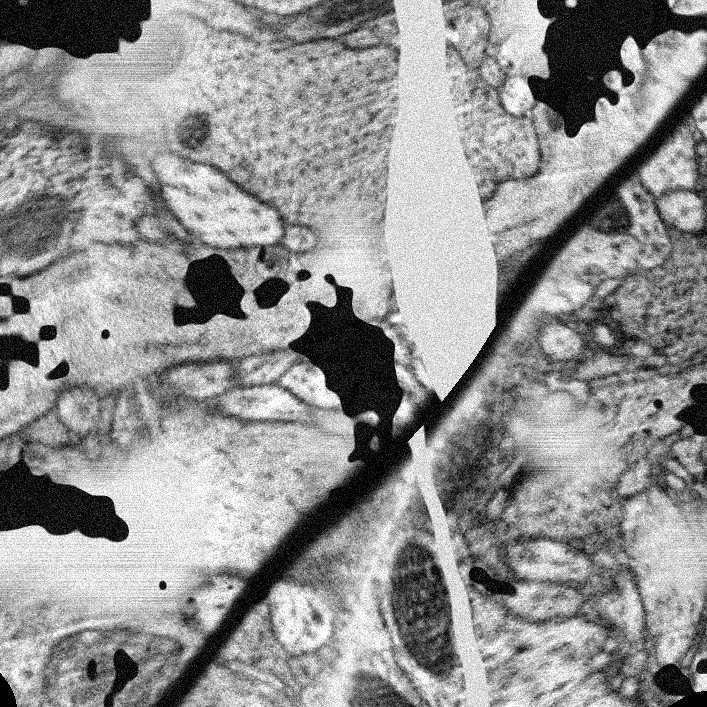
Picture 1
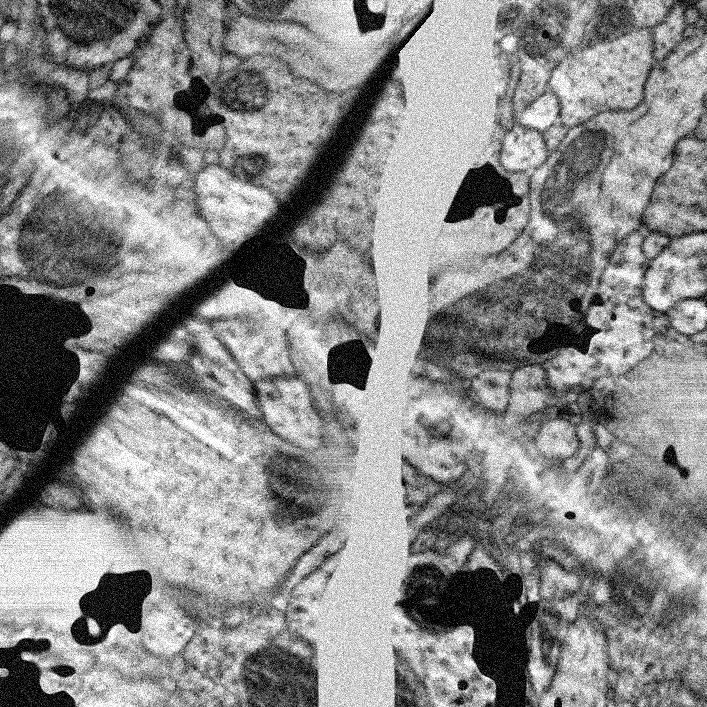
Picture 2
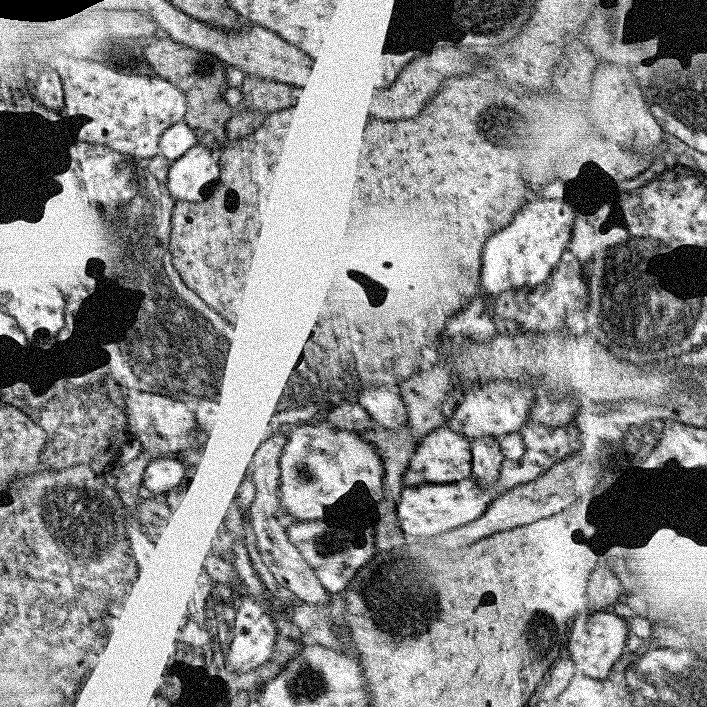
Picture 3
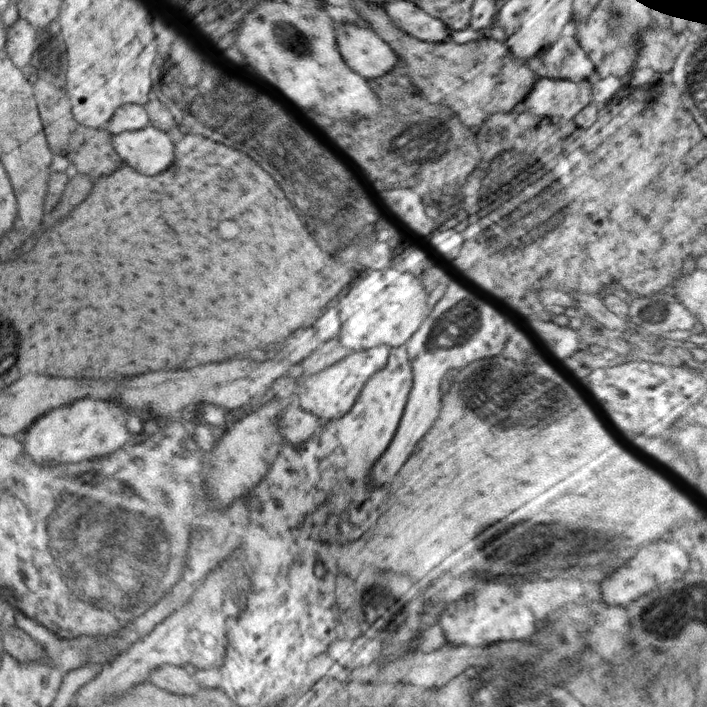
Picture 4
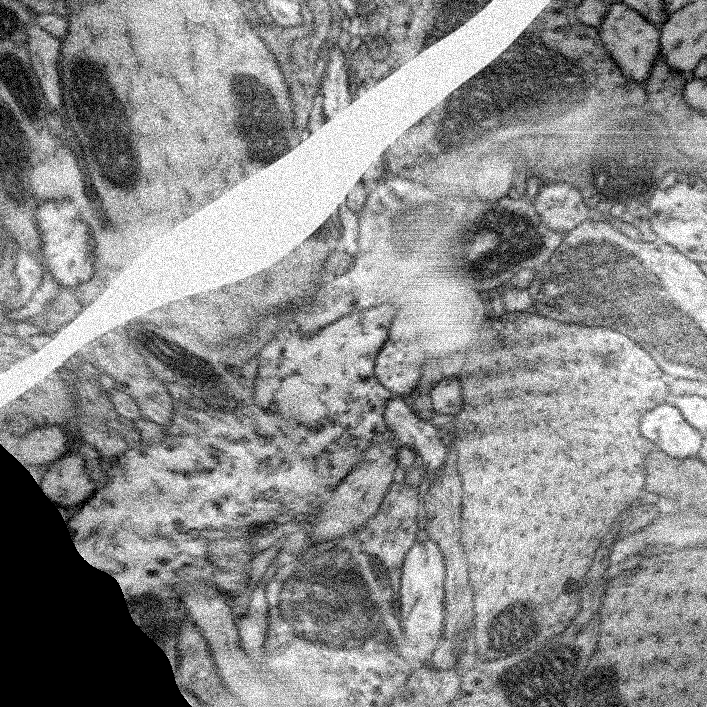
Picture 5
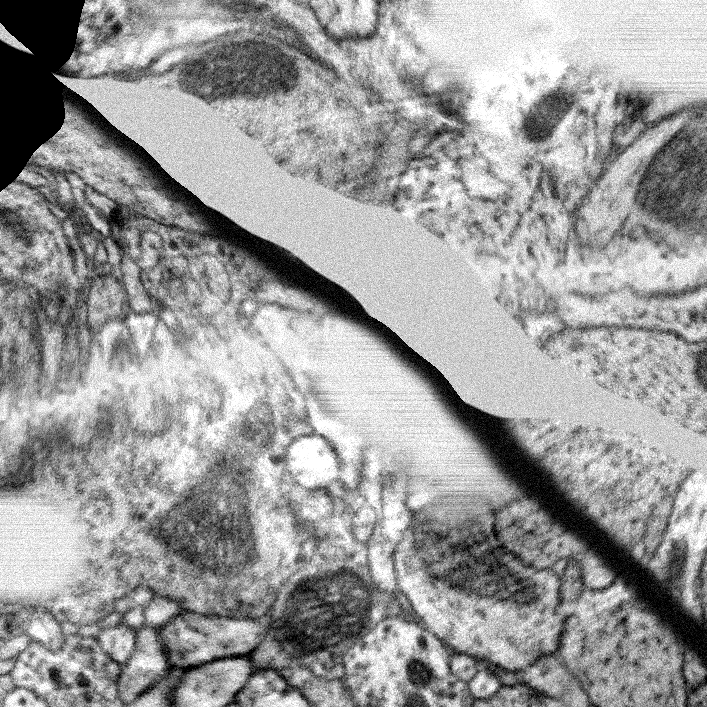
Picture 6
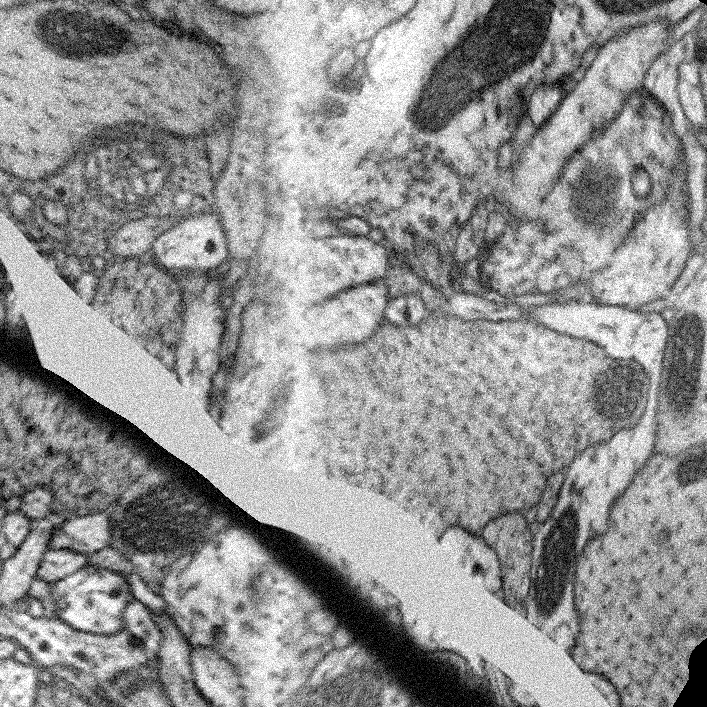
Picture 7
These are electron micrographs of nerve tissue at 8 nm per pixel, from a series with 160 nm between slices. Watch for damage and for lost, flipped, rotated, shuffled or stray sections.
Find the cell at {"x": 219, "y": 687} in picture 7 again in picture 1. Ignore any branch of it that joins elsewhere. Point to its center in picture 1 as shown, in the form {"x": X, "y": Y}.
{"x": 685, "y": 212}

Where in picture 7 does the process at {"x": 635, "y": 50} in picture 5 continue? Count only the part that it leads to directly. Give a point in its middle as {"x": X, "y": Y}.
{"x": 84, "y": 534}

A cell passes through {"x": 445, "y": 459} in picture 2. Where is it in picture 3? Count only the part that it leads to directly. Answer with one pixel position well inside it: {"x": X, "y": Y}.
{"x": 331, "y": 472}

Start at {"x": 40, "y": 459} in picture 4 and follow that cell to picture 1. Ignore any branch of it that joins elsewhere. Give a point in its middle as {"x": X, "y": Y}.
{"x": 216, "y": 212}

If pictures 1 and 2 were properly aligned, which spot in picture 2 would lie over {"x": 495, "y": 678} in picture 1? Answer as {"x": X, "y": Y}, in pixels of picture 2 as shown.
{"x": 472, "y": 693}

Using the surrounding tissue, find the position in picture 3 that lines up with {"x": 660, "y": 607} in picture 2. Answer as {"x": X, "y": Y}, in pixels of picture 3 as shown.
{"x": 6, "y": 624}

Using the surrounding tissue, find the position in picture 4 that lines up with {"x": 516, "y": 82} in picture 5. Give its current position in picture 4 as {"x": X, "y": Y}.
{"x": 516, "y": 206}

